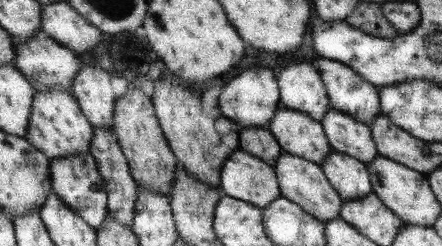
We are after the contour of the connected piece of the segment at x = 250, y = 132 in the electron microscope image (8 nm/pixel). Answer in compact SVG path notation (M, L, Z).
M251 126L243 128L238 136L238 148L251 156L257 156L268 166L273 167L277 157L283 153L274 139L274 136L267 128L260 126Z

